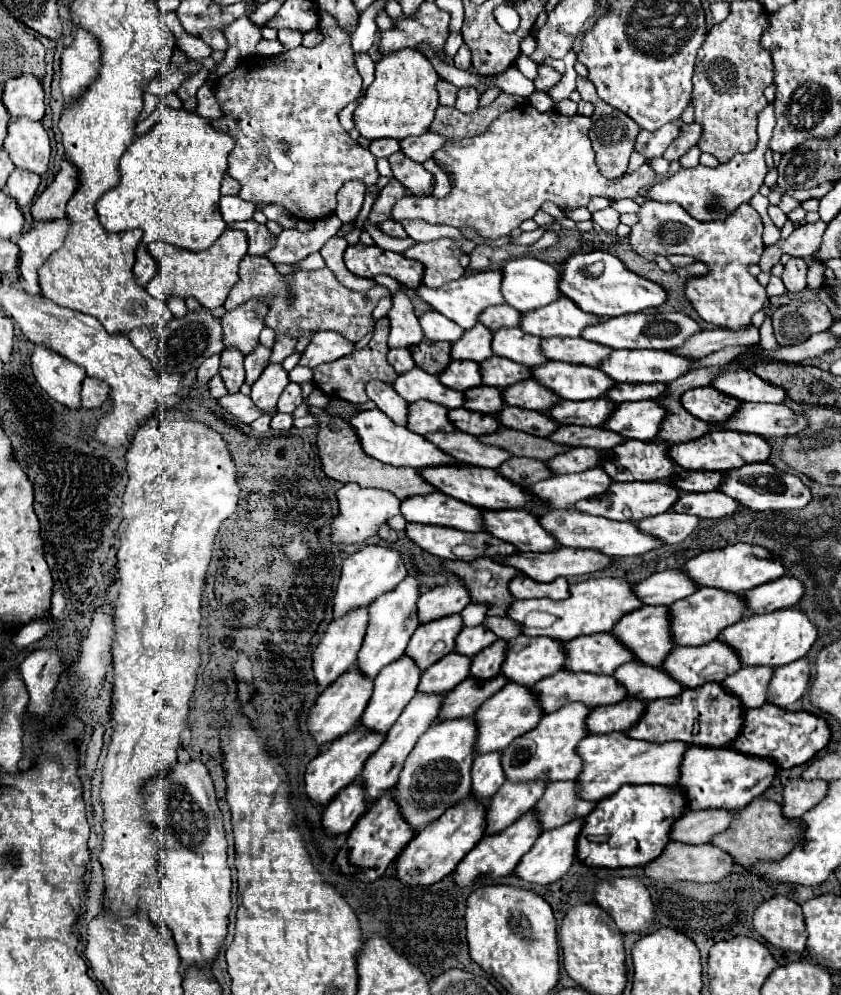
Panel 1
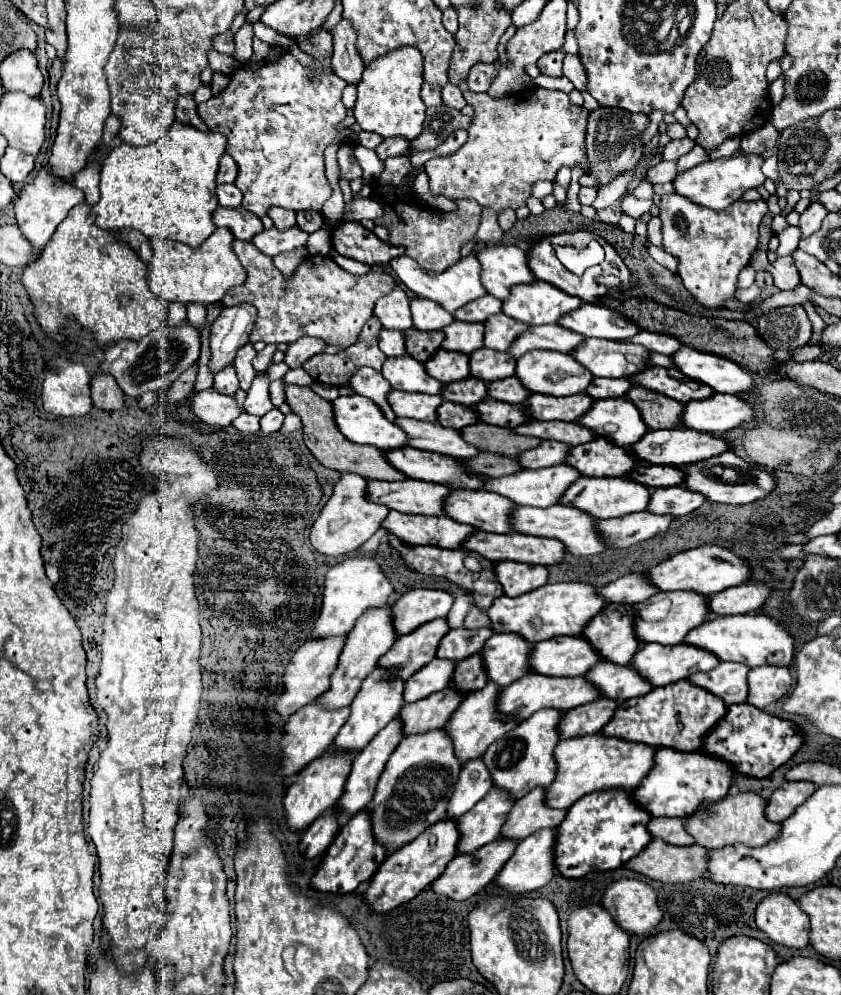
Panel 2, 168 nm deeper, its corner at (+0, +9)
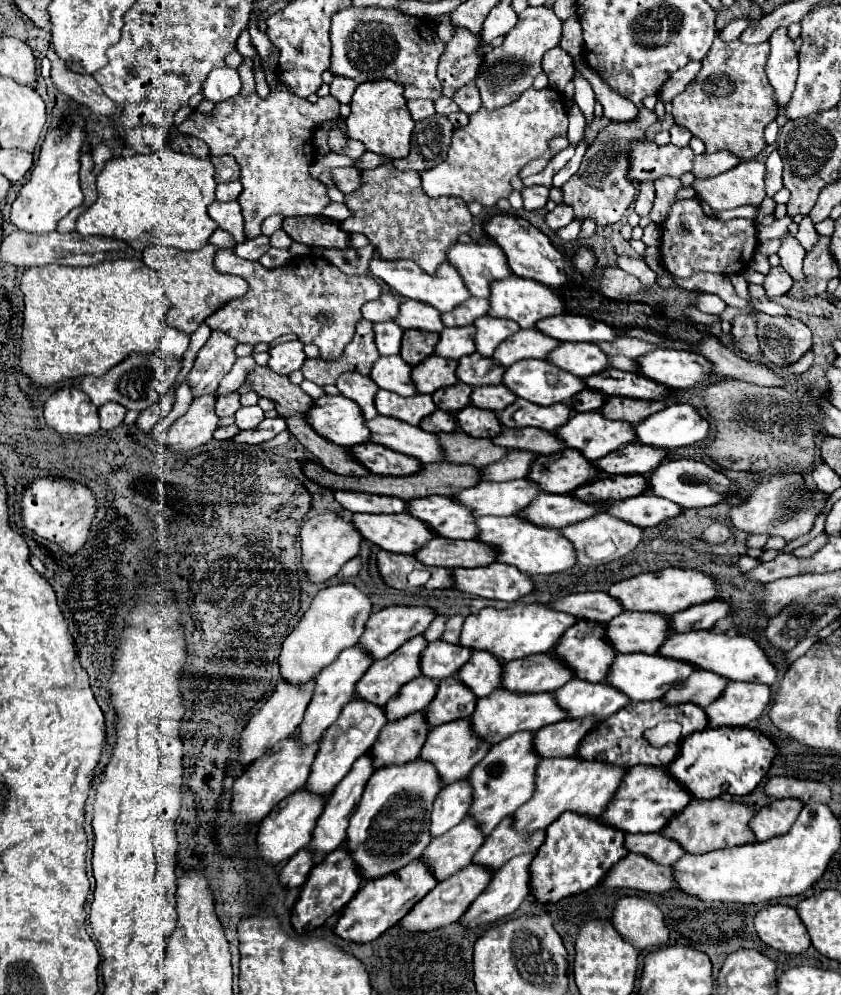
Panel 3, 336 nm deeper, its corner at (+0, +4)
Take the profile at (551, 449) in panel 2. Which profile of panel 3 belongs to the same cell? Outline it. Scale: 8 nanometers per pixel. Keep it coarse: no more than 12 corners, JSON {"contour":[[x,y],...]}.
{"contour":[[512,451],[506,459],[482,469],[484,481],[528,477],[538,455]]}

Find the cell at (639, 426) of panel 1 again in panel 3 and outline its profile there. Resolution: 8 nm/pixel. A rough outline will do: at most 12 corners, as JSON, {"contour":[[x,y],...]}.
{"contour":[[576,413],[556,435],[590,461],[636,441],[634,425]]}

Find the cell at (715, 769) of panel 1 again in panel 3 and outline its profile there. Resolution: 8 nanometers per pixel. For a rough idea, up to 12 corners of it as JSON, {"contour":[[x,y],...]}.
{"contour":[[664,767],[628,769],[602,821],[654,833],[692,793]]}

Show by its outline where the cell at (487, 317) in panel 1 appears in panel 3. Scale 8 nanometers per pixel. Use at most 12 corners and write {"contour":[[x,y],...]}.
{"contour":[[472,297],[462,307],[442,313],[448,327],[472,325],[488,315],[490,301]]}

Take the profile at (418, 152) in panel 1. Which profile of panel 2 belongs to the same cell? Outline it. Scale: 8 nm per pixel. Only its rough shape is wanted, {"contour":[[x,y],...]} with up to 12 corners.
{"contour":[[386,138],[376,148],[380,160],[408,154],[406,138]]}

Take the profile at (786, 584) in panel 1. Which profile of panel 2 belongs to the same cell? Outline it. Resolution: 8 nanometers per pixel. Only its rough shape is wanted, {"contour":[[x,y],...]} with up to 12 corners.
{"contour":[[740,584],[708,598],[716,616],[758,610],[766,584]]}

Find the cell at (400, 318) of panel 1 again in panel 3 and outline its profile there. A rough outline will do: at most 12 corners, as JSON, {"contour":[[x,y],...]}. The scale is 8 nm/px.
{"contour":[[392,293],[362,307],[364,319],[372,323],[394,321],[400,301]]}

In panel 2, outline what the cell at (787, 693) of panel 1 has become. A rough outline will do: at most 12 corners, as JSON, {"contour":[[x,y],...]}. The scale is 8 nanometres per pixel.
{"contour":[[752,668],[746,704],[762,710],[792,686],[790,668]]}

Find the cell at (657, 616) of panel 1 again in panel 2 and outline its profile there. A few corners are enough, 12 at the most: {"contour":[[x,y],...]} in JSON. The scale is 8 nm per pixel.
{"contour":[[608,604],[586,624],[606,662],[626,666],[640,648],[634,610]]}

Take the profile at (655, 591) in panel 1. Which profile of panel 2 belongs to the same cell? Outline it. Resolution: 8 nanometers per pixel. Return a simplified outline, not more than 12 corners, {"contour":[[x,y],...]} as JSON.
{"contour":[[644,574],[600,588],[610,604],[638,604],[656,592]]}

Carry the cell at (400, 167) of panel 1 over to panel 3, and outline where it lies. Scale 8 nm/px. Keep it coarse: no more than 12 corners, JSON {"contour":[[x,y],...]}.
{"contour":[[392,161],[362,171],[342,229],[426,273],[472,229]]}

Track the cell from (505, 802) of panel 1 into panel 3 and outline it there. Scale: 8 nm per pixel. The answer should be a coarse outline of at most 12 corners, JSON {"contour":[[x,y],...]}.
{"contour":[[474,817],[422,853],[438,881],[472,863],[484,843]]}

